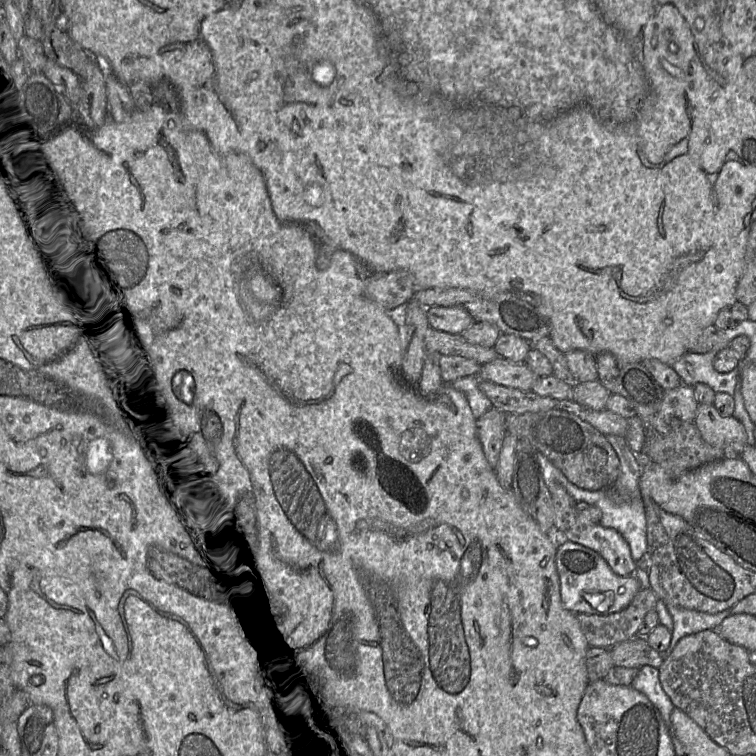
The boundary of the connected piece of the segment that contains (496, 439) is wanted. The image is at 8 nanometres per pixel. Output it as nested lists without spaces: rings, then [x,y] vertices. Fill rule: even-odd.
[[[492,407],[476,422],[477,436],[481,442],[485,457],[492,468],[496,469],[507,434],[505,424],[506,413]]]

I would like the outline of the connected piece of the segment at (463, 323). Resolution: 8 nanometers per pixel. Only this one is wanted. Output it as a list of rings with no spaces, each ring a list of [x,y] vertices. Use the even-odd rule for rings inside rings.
[[[433,306],[426,314],[432,328],[450,334],[461,334],[476,322],[462,306]]]

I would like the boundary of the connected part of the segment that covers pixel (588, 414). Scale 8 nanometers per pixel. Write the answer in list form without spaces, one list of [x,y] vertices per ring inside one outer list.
[[[557,400],[556,409],[564,410],[588,422],[603,435],[618,435],[625,438],[628,428],[626,418],[609,410],[592,410],[572,400]]]

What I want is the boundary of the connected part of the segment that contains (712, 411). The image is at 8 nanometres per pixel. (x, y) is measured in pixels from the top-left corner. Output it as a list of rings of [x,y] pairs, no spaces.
[[[699,404],[694,423],[702,439],[712,446],[731,446],[738,454],[747,446],[744,426],[733,416],[722,417],[714,405]]]

